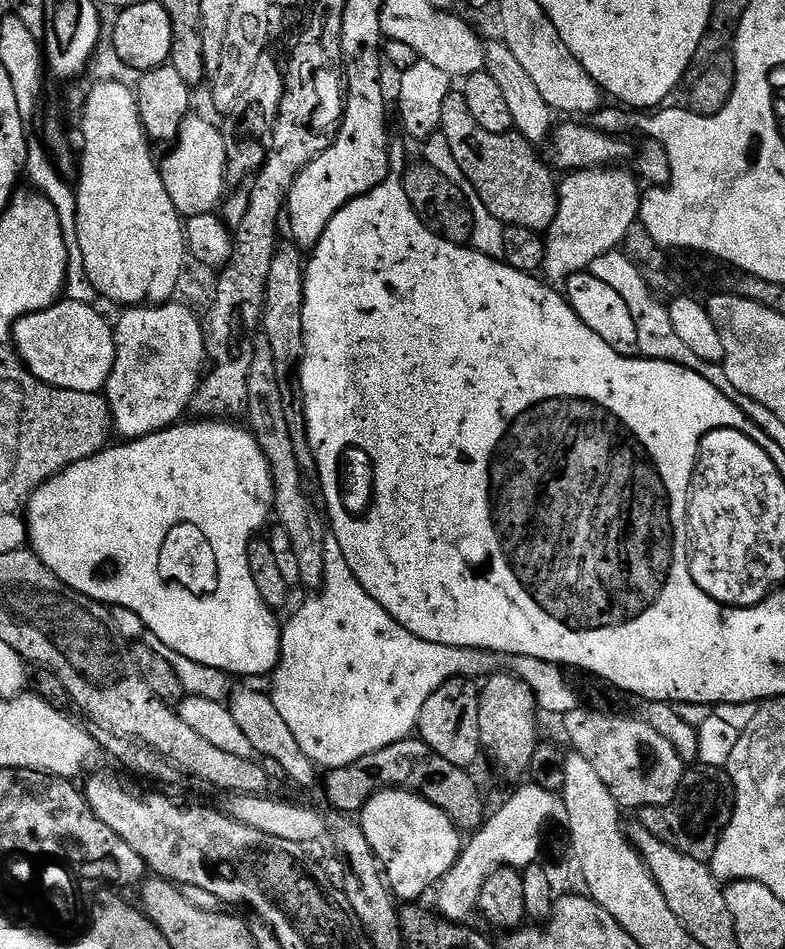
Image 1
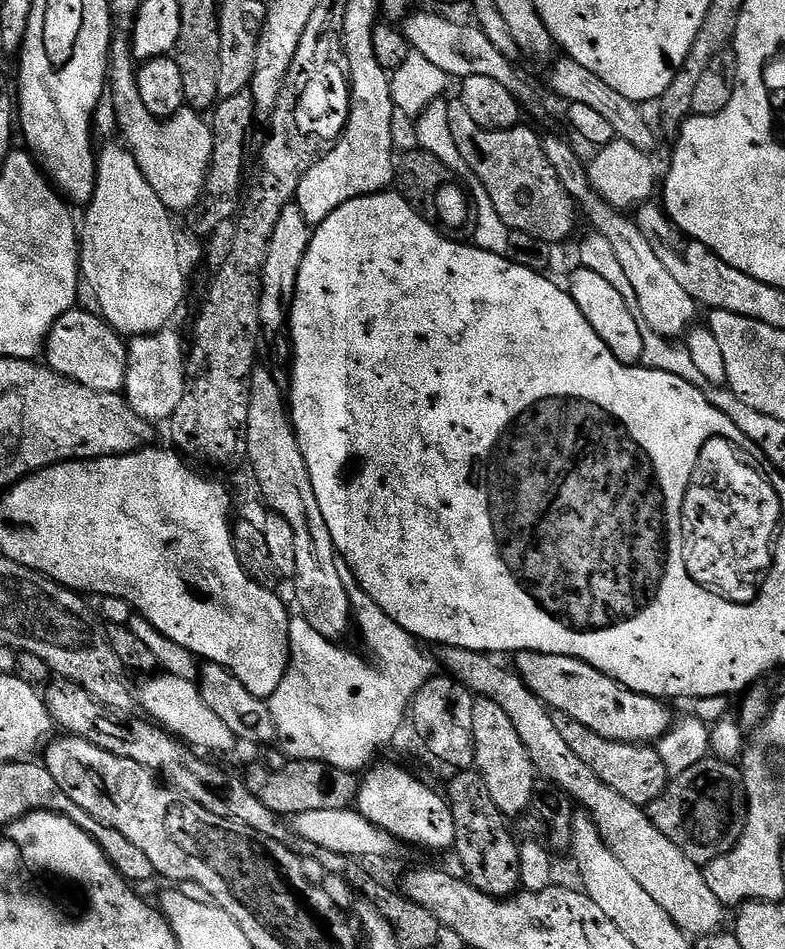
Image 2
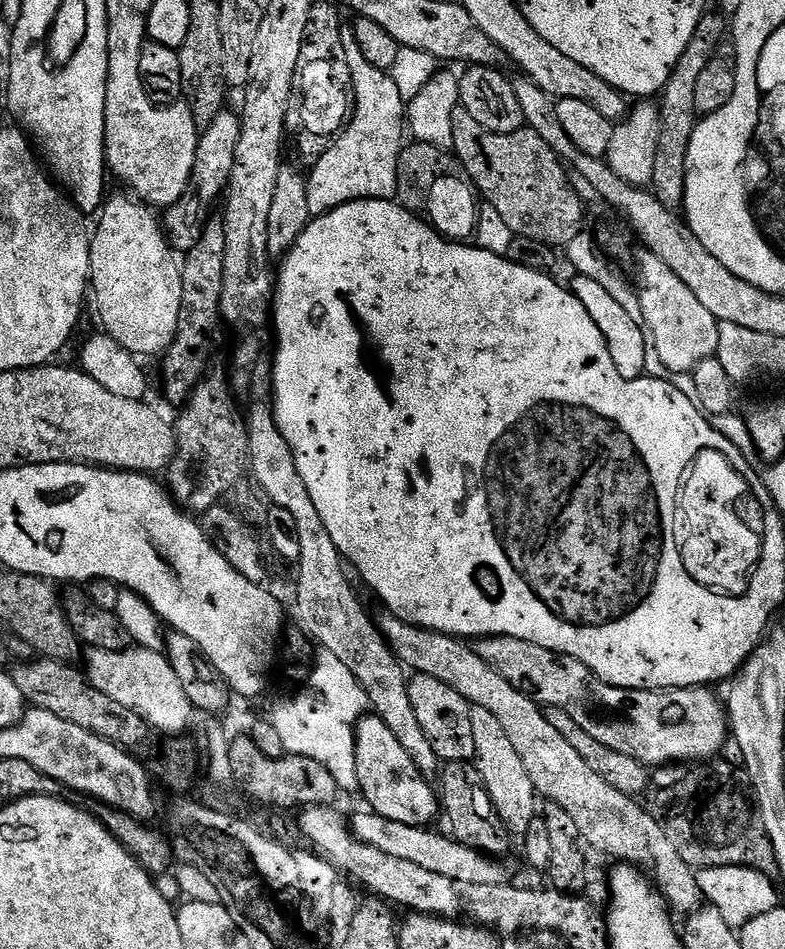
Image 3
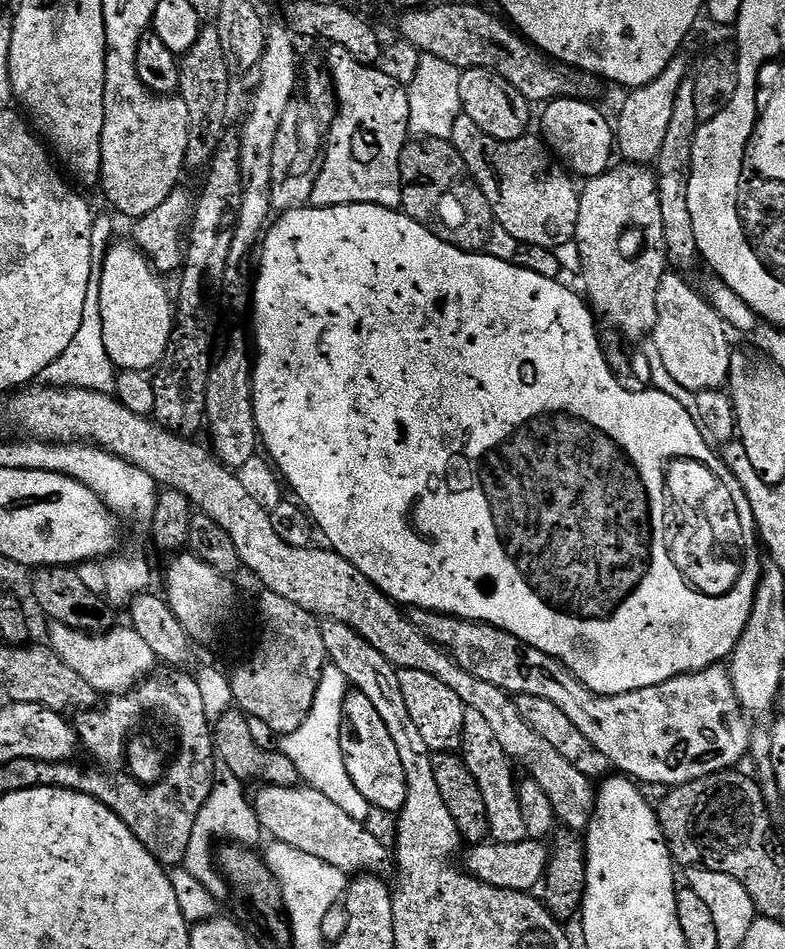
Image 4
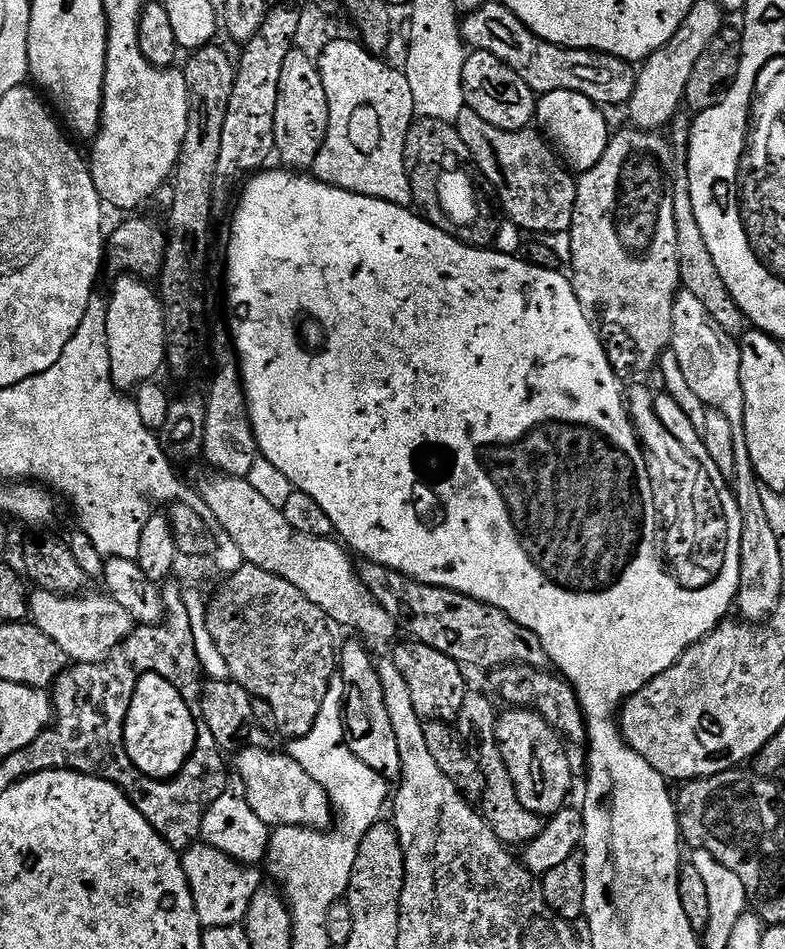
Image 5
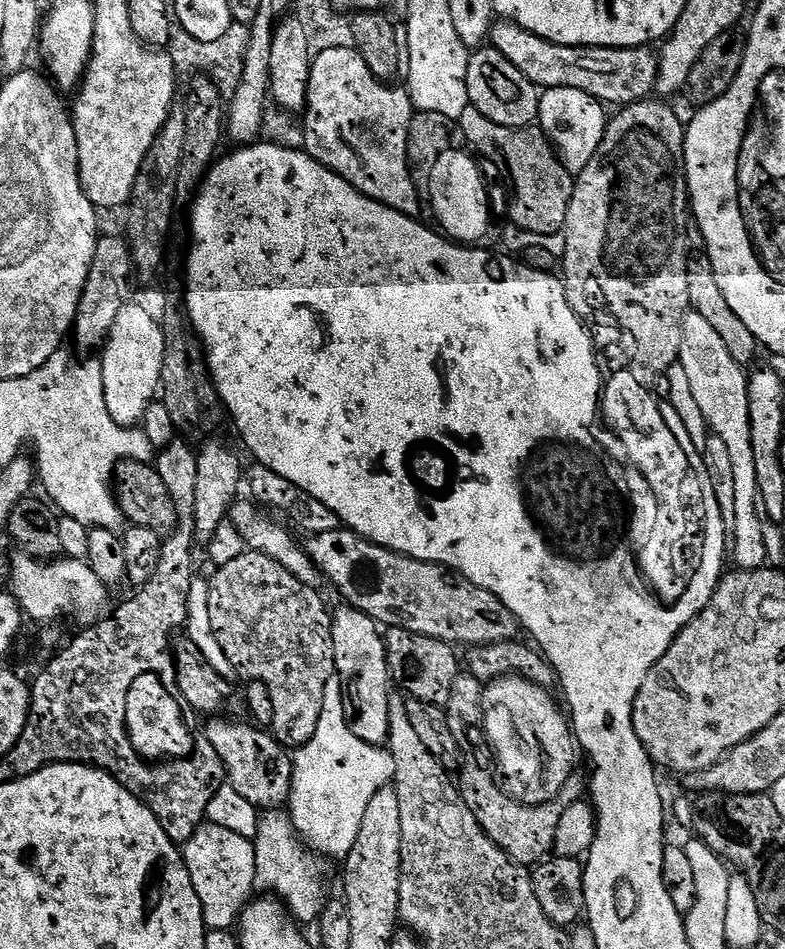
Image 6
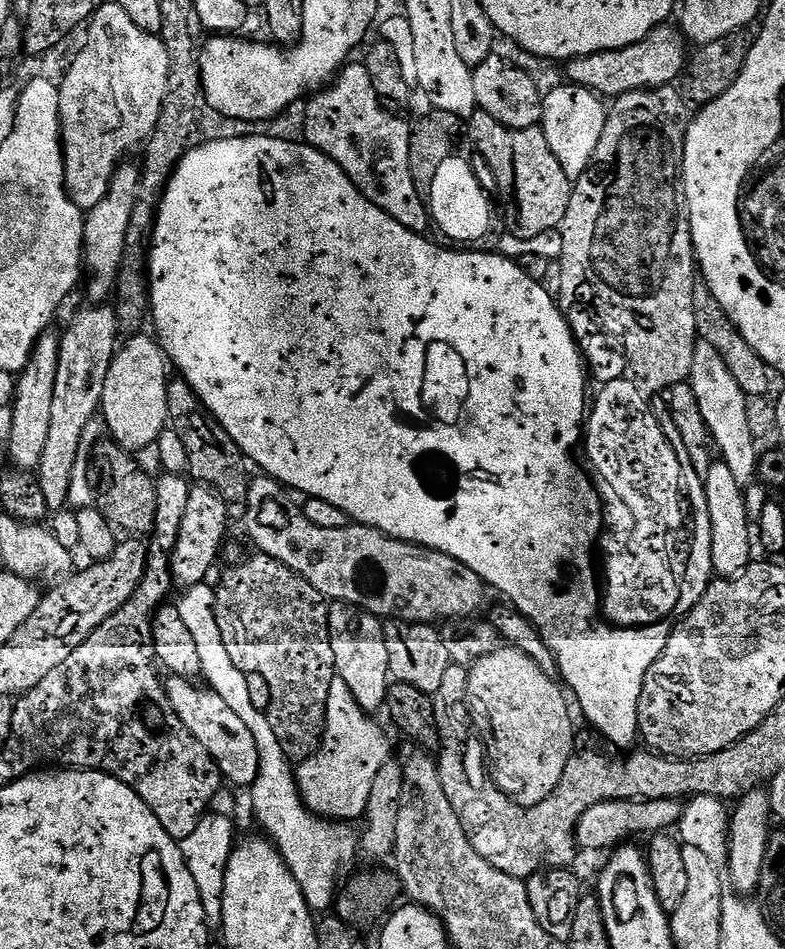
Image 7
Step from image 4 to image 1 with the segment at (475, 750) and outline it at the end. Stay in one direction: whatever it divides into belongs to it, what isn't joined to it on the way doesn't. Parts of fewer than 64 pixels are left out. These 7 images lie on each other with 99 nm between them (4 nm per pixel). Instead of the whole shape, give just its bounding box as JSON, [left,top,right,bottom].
[478,674,538,776]

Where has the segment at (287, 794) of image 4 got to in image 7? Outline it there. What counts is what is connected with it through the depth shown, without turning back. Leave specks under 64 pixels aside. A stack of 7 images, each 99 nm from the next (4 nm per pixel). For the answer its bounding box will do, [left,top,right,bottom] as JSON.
[166,674,260,786]

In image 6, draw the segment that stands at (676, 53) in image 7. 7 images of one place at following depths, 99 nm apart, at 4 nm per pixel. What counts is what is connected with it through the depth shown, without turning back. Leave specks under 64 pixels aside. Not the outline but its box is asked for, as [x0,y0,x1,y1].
[490,18,660,106]

